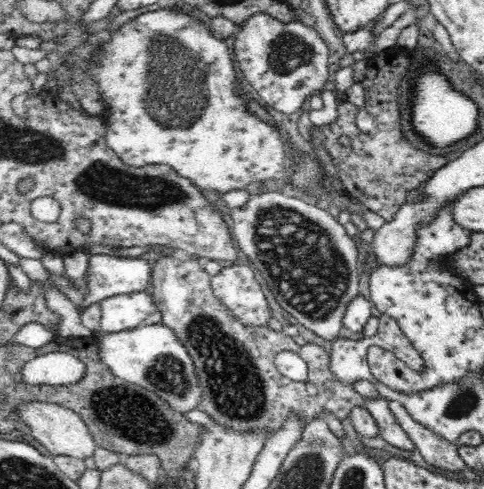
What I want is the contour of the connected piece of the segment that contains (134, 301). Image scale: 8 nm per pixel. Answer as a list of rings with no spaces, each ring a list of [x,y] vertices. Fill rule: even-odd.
[[[146,292],[120,294],[104,298],[98,303],[101,330],[95,336],[136,328],[155,310],[153,299]]]

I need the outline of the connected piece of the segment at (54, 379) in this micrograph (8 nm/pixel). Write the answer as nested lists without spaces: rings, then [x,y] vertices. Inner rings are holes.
[[[53,352],[34,357],[20,377],[32,385],[69,385],[86,376],[86,366],[70,353]]]

